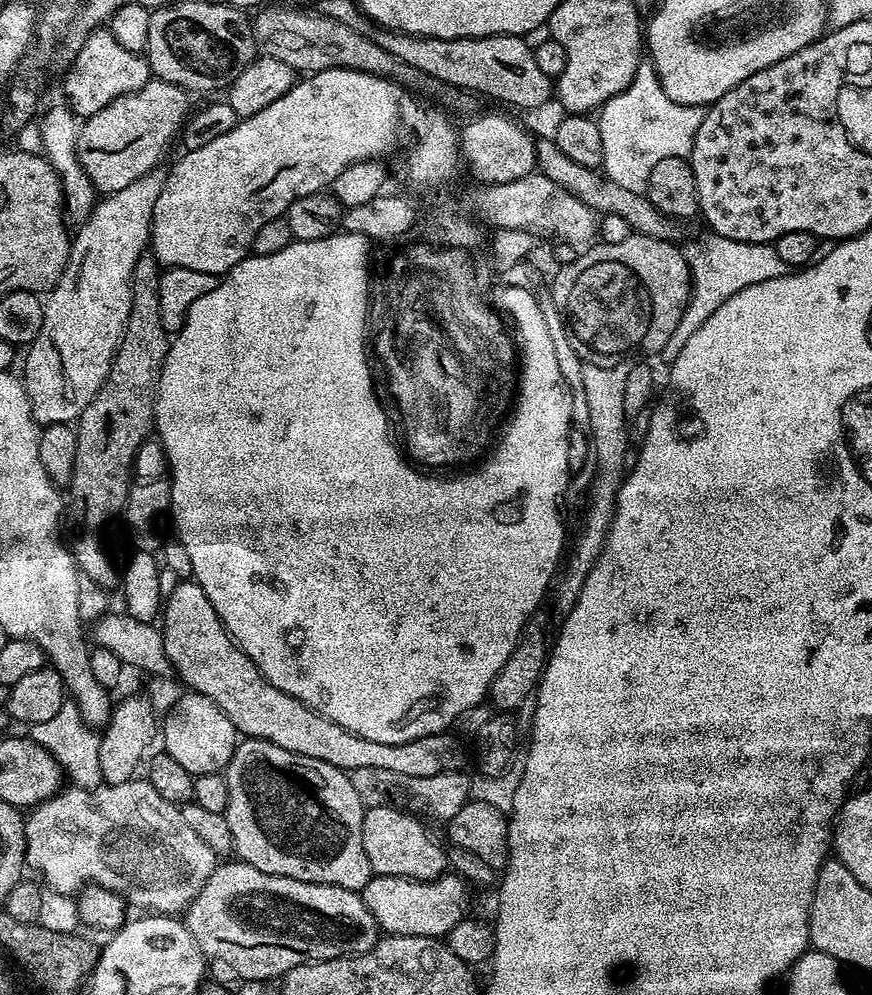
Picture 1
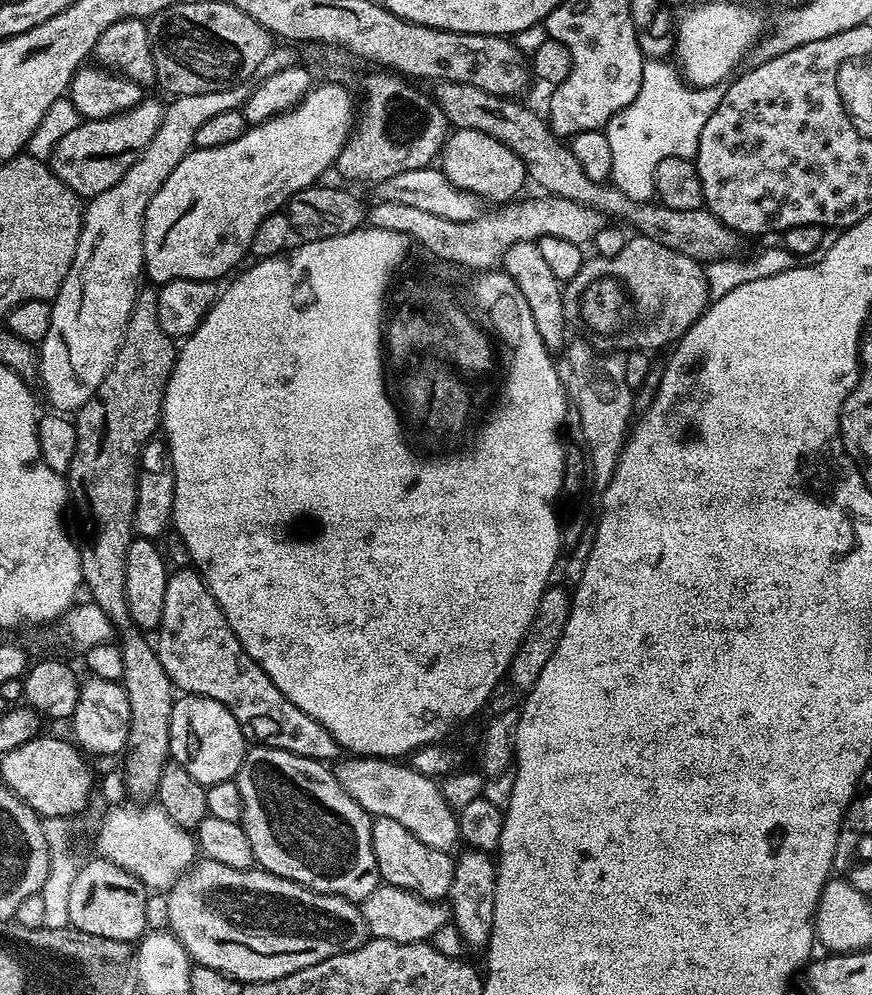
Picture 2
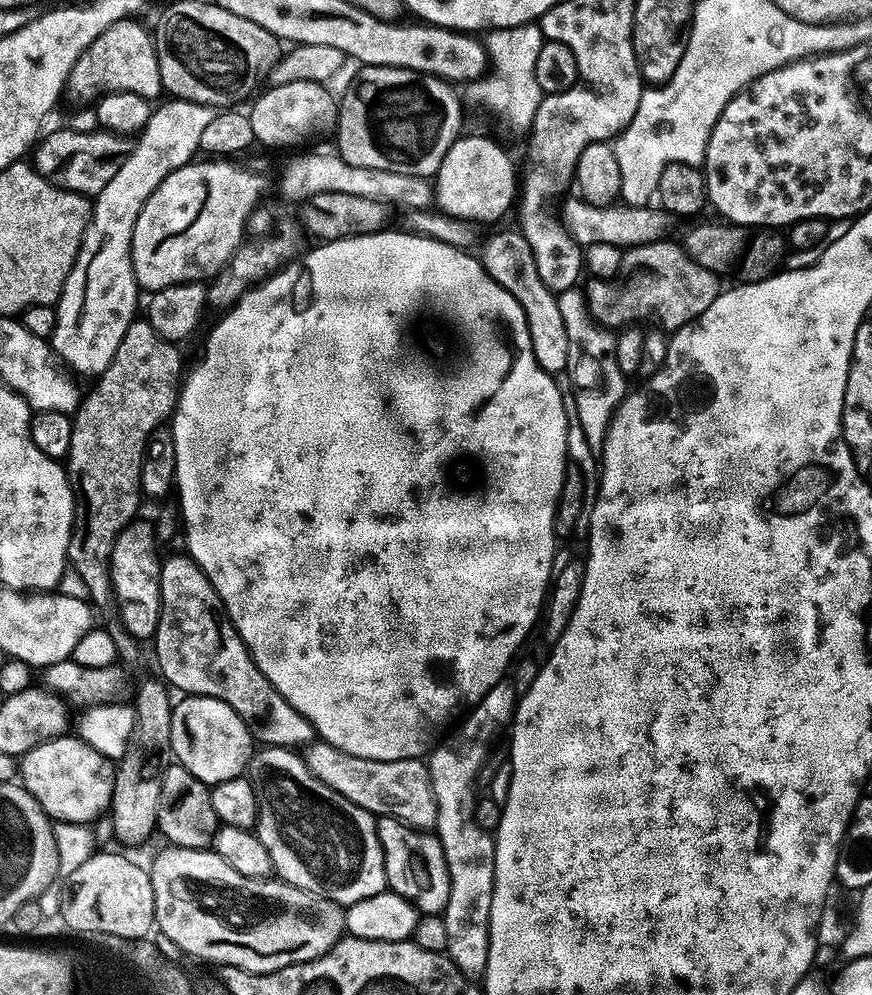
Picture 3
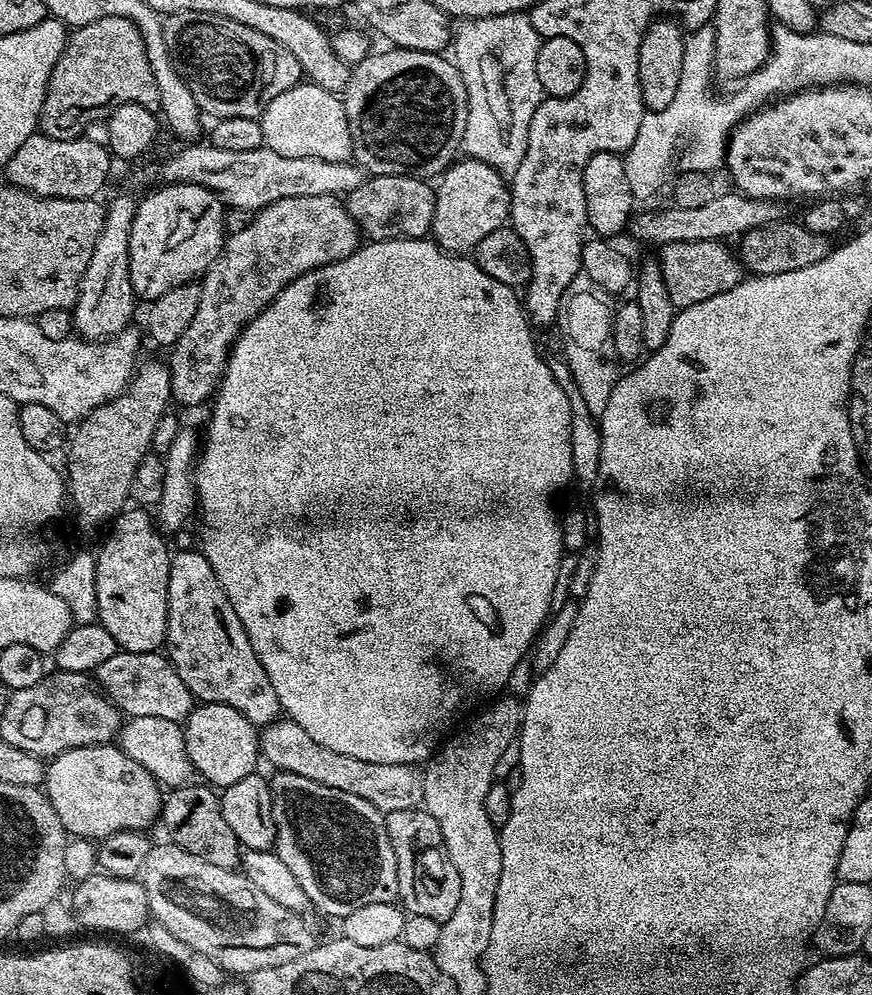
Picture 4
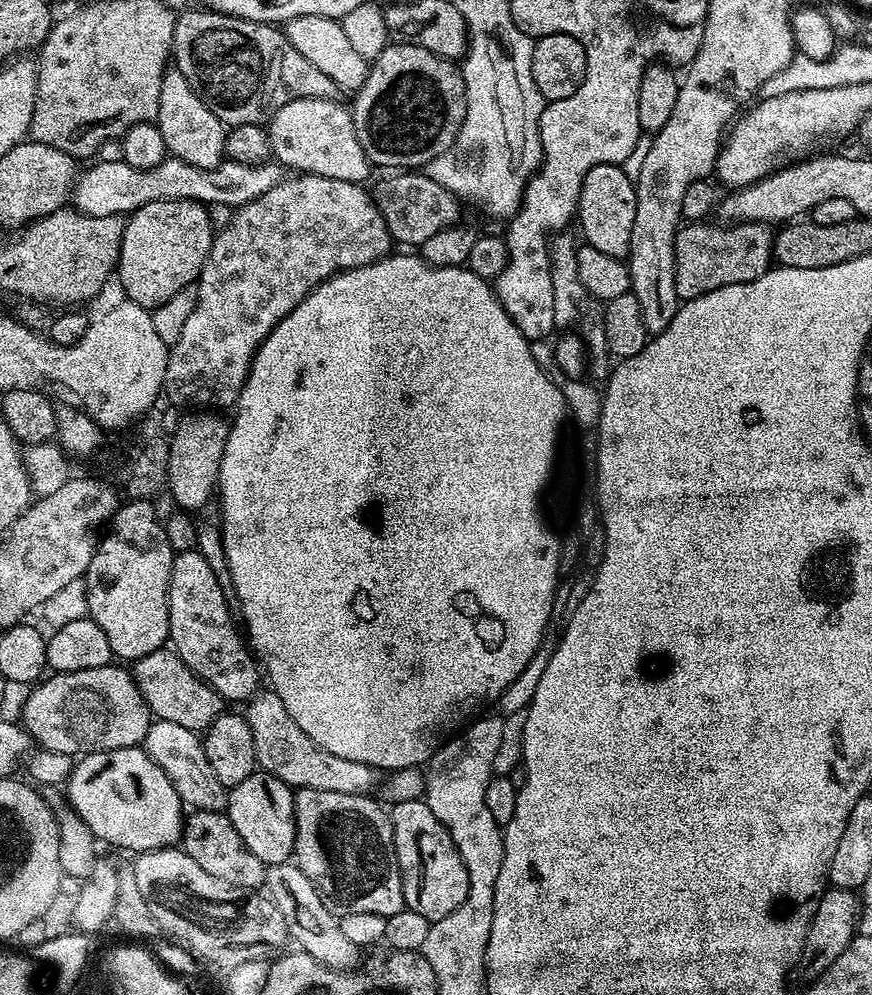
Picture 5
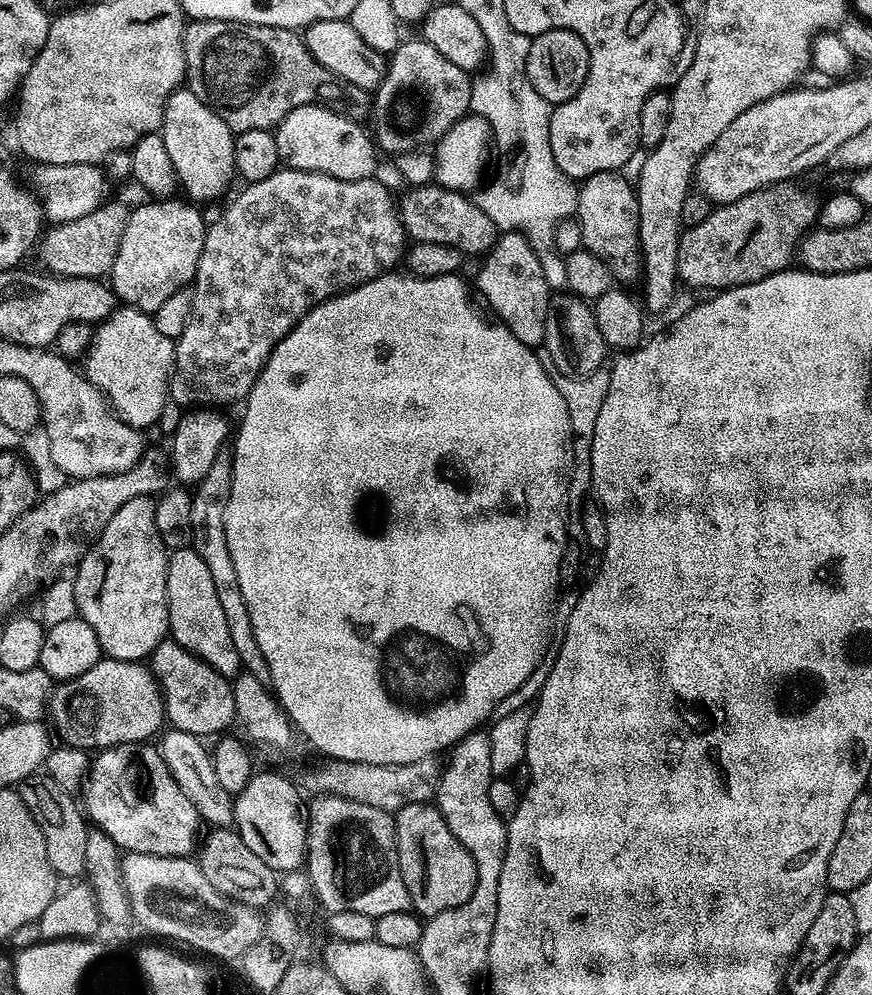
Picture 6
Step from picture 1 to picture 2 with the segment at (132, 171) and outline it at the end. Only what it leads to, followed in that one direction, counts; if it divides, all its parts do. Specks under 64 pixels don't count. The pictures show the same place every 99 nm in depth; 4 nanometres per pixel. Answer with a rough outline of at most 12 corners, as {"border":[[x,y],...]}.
{"border":[[166,108],[84,120],[53,146],[81,198],[110,190],[150,146]]}

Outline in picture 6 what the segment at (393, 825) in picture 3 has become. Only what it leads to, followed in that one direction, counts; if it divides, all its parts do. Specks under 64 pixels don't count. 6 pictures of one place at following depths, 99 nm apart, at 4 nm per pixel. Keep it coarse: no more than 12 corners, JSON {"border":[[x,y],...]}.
{"border":[[435,803],[394,813],[411,911],[462,906],[474,858]]}

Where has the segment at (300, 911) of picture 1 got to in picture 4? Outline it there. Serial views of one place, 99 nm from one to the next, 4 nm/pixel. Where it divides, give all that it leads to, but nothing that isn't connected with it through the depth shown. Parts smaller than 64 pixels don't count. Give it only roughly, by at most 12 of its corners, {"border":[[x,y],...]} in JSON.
{"border":[[174,843],[138,879],[154,920],[228,974],[318,943],[243,871]]}

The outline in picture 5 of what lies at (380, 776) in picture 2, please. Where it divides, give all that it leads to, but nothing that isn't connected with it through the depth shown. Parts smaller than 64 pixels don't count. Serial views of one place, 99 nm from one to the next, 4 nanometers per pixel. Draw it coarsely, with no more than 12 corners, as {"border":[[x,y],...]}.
{"border":[[257,691],[243,709],[256,763],[299,790],[363,796],[377,769],[330,754]]}

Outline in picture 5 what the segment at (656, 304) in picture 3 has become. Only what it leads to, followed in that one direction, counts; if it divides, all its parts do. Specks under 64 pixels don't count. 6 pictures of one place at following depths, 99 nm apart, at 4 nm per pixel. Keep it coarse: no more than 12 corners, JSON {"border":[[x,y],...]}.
{"border":[[688,222],[676,233],[681,301],[770,270],[767,224]]}

